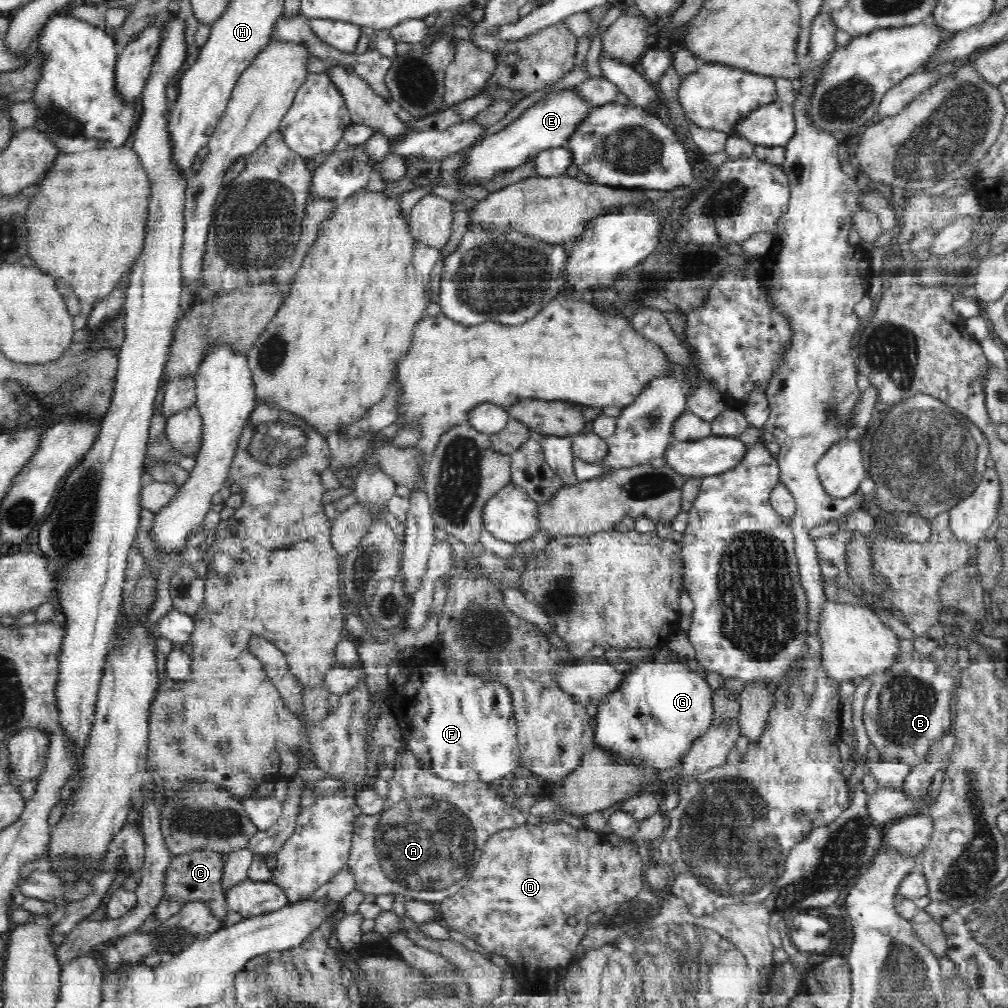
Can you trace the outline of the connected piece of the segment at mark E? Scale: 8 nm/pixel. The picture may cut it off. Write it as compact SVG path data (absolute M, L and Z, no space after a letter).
M573 88L562 89L558 93L548 94L540 102L526 109L516 120L513 120L504 130L476 144L470 154L468 154L468 164L460 170L462 180L470 184L480 184L482 182L502 174L503 170L513 169L524 165L532 160L540 152L554 149L566 148L568 138L576 130L576 126L581 120L588 116L592 107L588 102L579 98L578 92L573 92Z

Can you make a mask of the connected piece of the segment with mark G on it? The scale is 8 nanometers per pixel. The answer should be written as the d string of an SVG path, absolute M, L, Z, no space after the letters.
M672 653L653 655L652 661L644 661L631 669L630 676L623 681L619 689L605 695L601 699L598 716L593 722L598 722L596 740L600 746L640 760L632 760L632 766L639 768L656 768L666 770L679 767L684 756L688 754L696 739L699 739L709 727L713 718L713 691L703 674L690 669L682 659Z

